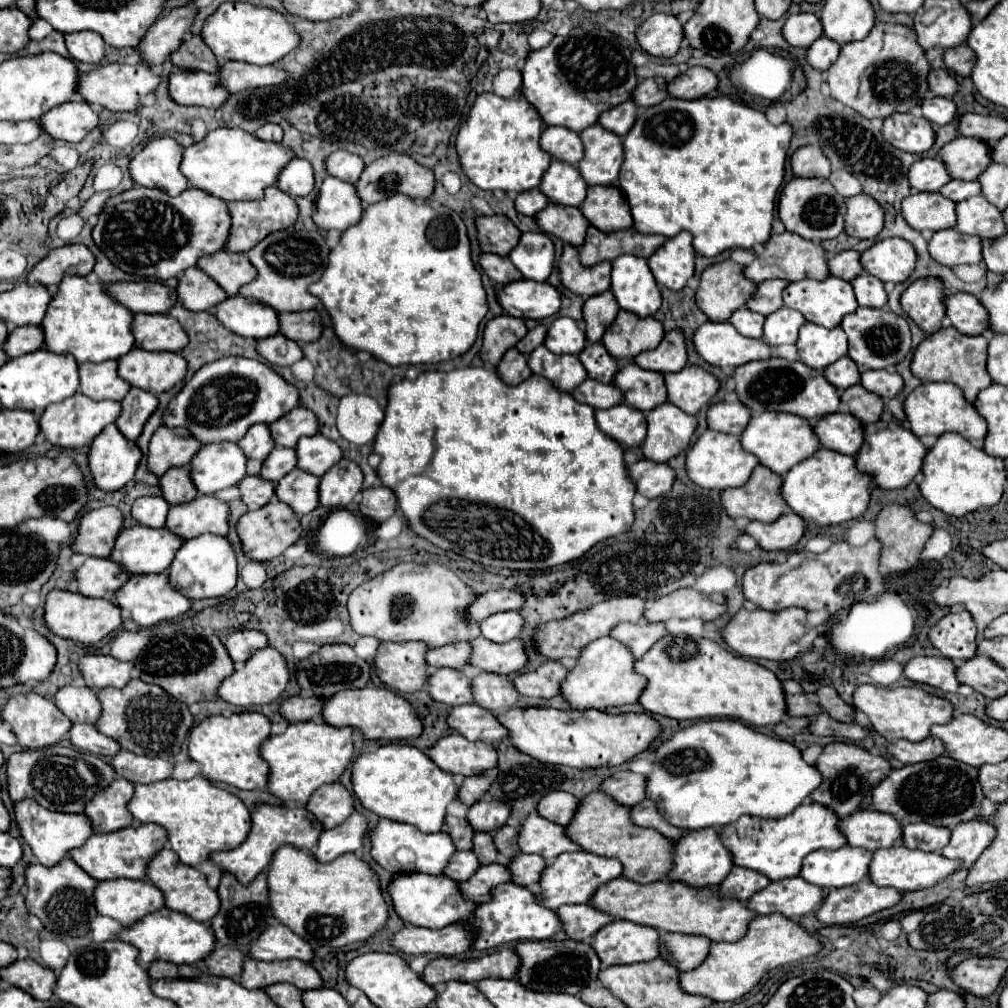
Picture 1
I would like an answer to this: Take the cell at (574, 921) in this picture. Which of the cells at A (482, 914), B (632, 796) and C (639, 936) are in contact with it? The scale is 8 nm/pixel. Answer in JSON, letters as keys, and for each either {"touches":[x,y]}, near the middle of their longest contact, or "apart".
{"A":{"touches":[560,917]},"B":"apart","C":{"touches":[601,927]}}

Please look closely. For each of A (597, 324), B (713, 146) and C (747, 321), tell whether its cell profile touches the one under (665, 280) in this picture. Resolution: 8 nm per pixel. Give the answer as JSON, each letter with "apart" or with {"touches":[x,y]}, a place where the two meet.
{"A":"apart","B":{"touches":[688,233]},"C":"apart"}

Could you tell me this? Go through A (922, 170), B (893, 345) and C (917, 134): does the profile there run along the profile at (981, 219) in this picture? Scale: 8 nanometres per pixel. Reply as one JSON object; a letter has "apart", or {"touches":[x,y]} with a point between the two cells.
{"A":"apart","B":"apart","C":"apart"}

